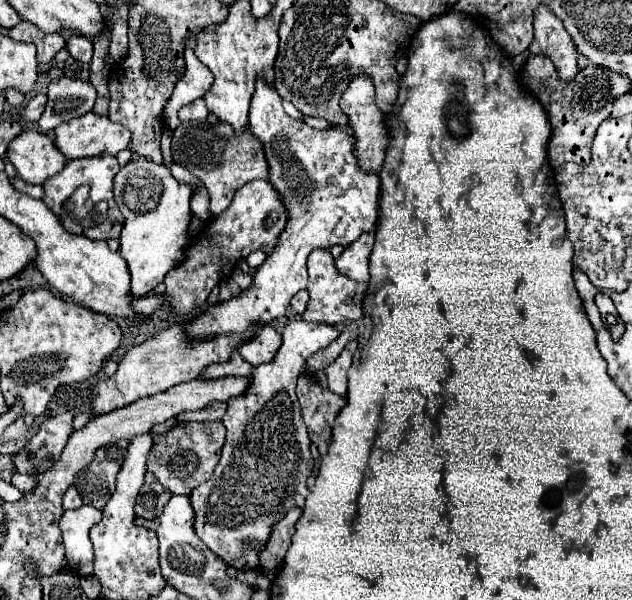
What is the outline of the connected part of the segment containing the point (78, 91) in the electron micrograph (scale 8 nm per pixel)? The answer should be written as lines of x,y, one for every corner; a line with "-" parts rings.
60,77
48,85
48,105
38,125
42,131
52,131
56,125
66,123
92,111
96,101
96,89
90,81

